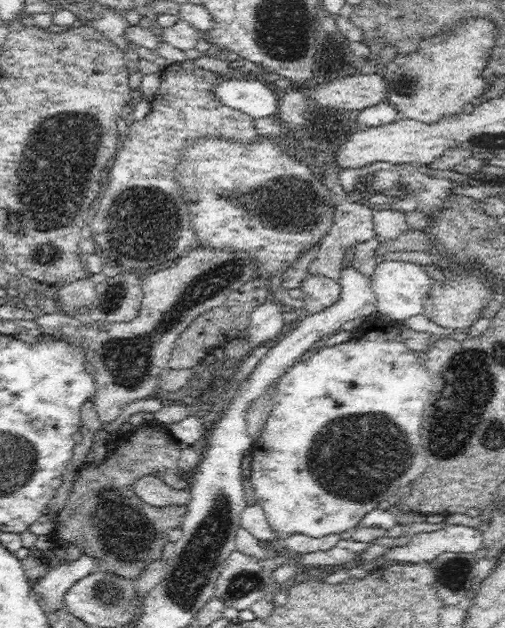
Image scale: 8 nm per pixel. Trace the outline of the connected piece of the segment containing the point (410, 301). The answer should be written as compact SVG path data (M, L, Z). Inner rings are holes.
M396 260L377 264L374 276L371 277L372 291L376 294L378 312L382 314L382 317L404 322L407 318L423 312L425 298L430 294L430 288L434 284L427 270L428 267L420 266L420 264L396 262Z

